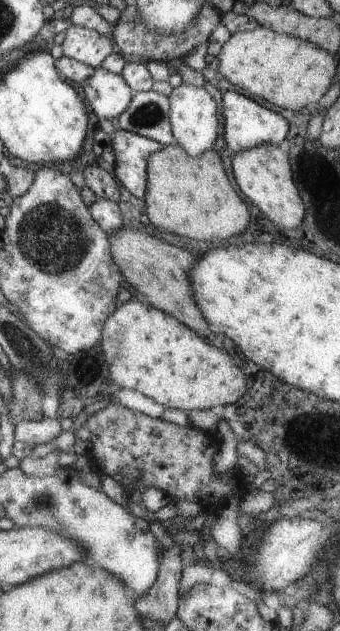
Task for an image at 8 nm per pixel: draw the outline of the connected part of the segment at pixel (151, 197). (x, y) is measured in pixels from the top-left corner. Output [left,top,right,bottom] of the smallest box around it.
[144,142,249,240]

